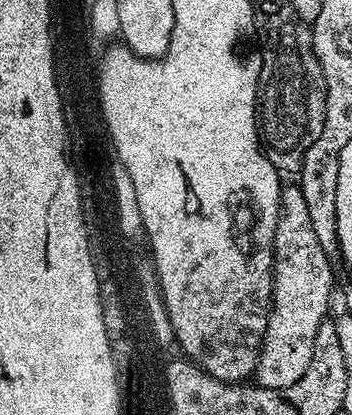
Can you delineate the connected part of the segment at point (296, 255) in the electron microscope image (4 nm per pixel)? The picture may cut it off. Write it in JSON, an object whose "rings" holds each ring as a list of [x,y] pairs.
{"rings":[[[298,184],[284,185],[283,204],[275,233],[275,287],[271,293],[271,315],[253,375],[254,381],[266,390],[289,388],[289,384],[297,384],[297,380],[305,376],[305,368],[309,368],[309,360],[313,360],[317,328],[321,328],[328,317],[331,262],[313,232],[309,207],[305,204],[305,196],[301,196],[301,188]]]}

